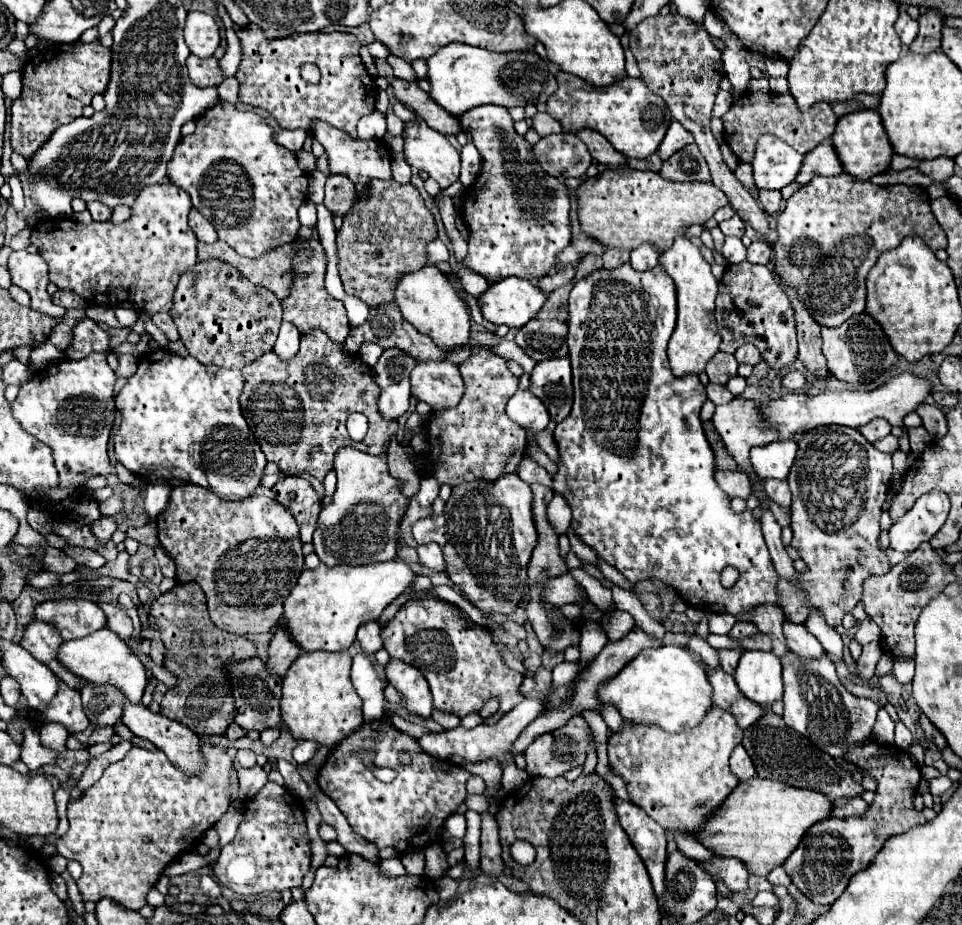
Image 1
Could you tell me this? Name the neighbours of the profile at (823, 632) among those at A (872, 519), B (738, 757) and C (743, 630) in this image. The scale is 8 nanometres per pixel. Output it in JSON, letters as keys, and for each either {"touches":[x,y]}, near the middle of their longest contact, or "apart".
{"A":{"touches":[822,617]},"B":"apart","C":"apart"}

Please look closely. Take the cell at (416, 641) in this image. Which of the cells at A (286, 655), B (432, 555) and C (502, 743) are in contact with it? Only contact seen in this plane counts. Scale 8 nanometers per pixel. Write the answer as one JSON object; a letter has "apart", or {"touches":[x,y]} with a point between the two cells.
{"A":"apart","B":"apart","C":{"touches":[506,713]}}

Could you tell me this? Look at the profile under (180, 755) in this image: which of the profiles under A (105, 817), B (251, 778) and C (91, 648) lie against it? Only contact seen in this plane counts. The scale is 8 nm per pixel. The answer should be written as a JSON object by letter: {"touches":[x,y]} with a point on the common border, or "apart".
{"A":{"touches":[179,767]},"B":"apart","C":{"touches":[132,700]}}

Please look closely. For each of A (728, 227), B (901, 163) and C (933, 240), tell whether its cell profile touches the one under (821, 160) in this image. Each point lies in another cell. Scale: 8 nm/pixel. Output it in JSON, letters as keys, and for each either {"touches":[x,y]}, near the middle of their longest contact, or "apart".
{"A":"apart","B":"apart","C":{"touches":[823,176]}}

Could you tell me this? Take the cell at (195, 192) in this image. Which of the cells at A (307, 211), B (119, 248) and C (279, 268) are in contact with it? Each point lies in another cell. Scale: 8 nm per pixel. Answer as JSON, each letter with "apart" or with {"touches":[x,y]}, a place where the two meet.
{"A":{"touches":[298,210]},"B":{"touches":[182,189]},"C":{"touches":[252,257]}}

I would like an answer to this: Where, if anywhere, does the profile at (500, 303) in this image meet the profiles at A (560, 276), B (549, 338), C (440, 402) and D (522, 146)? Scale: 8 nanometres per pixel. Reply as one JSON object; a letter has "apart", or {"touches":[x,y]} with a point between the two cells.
{"A":{"touches":[540,289]},"B":{"touches":[528,321]},"C":"apart","D":{"touches":[516,277]}}

